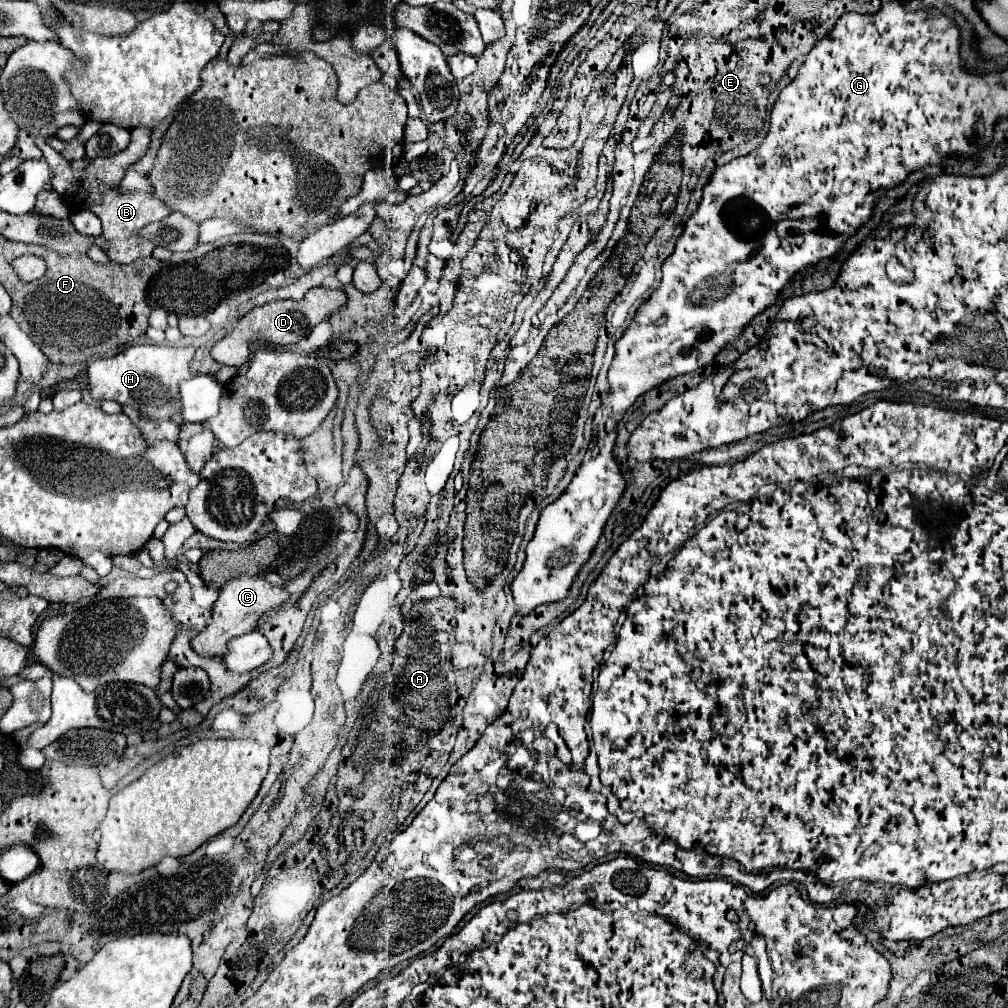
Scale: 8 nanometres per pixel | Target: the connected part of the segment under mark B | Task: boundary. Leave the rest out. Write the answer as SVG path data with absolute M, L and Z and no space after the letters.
M83 174L77 176L77 190L69 196L67 206L71 212L79 212L79 210L91 210L103 224L103 240L105 240L105 248L103 252L109 256L111 262L117 264L129 264L137 258L143 256L151 256L155 250L155 244L147 238L141 236L141 230L155 222L155 220L163 220L167 218L173 210L161 200L157 198L153 192L121 192L115 186L103 184L97 178L85 178Z

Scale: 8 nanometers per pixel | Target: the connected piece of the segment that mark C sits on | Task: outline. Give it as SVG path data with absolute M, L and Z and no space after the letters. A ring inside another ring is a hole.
M237 576L237 578L231 578L219 592L219 598L217 598L217 602L213 606L211 624L207 624L205 630L201 630L191 640L191 648L201 656L221 656L221 652L225 650L227 640L231 640L233 636L241 636L245 632L251 632L261 614L275 608L275 604L283 604L285 600L289 600L289 594L283 588L269 584L261 576Z

